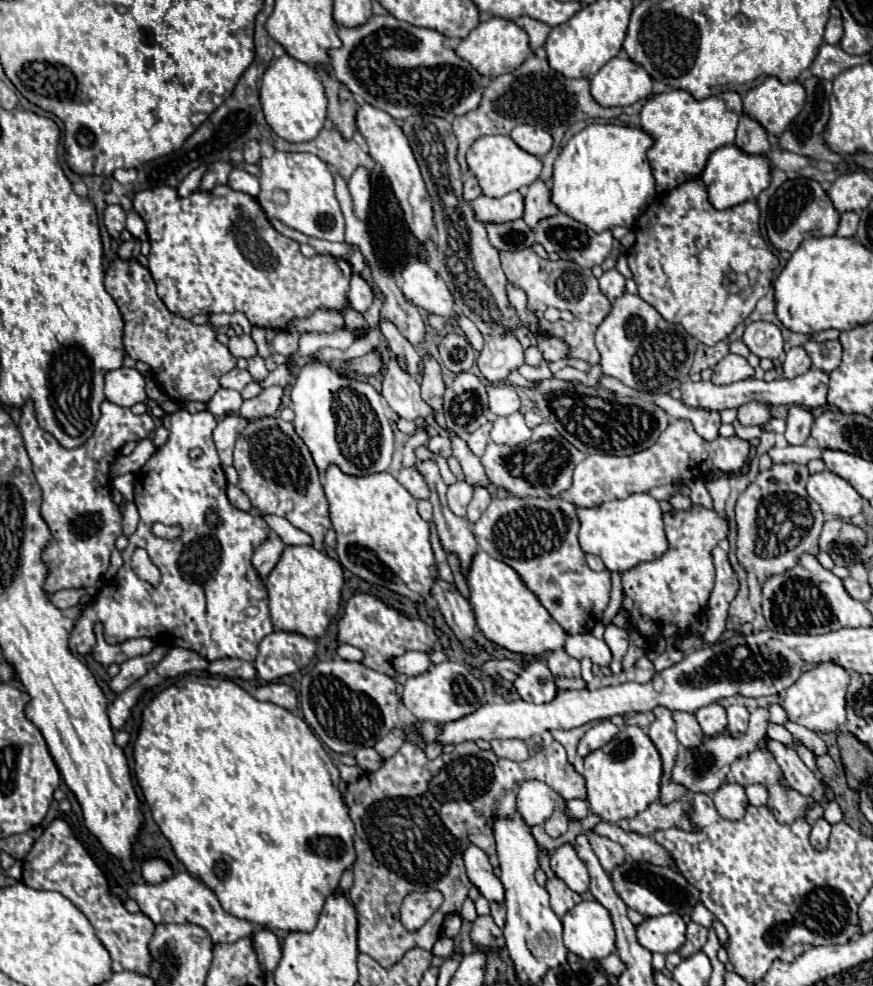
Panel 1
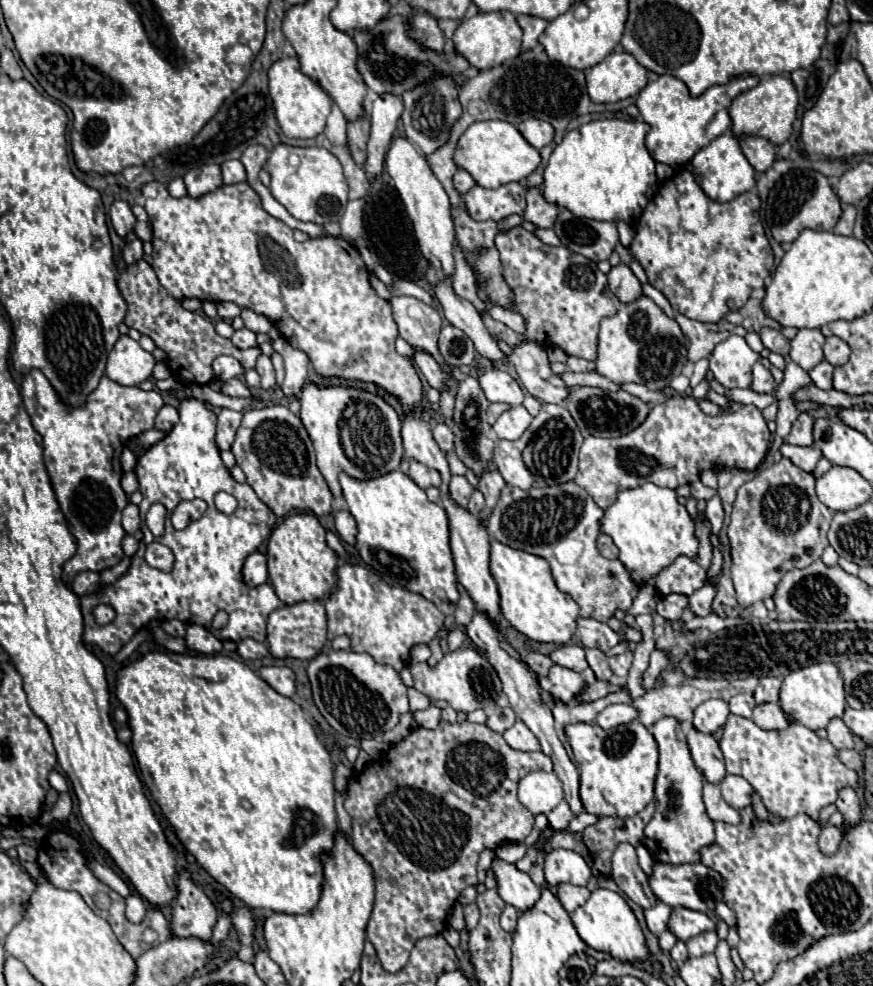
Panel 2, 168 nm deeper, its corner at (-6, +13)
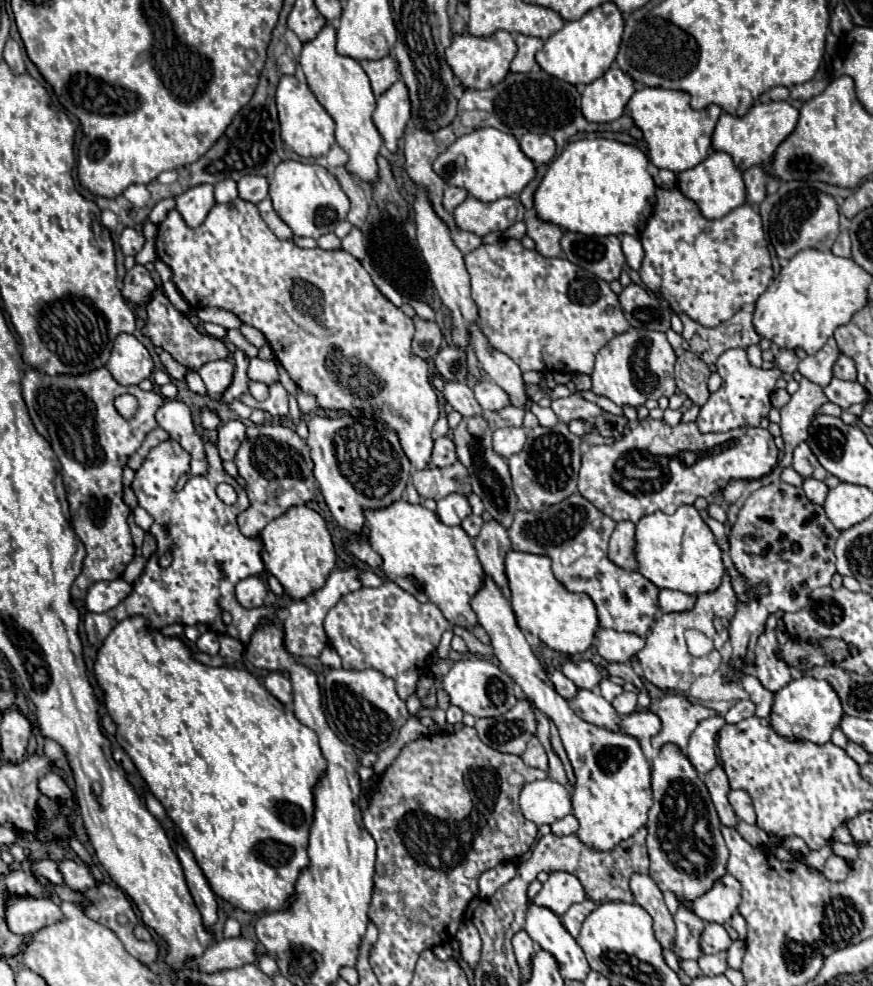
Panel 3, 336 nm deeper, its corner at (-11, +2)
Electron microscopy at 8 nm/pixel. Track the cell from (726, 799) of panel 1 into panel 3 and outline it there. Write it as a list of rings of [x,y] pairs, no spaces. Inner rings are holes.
[[[731,791],[729,793],[729,803],[733,807],[733,811],[737,813],[737,817],[749,825],[755,823],[755,809],[751,803],[751,797],[745,791]]]

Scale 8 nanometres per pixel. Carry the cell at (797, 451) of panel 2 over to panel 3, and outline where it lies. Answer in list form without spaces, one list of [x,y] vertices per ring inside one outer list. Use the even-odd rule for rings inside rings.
[[[809,477],[809,479],[803,481],[803,491],[809,497],[809,501],[813,501],[815,505],[823,505],[829,489],[827,489],[827,485],[823,481],[817,481],[817,479]]]

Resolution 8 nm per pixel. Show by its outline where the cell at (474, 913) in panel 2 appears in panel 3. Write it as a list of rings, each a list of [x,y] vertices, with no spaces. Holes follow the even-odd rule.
[[[467,919],[461,923],[461,929],[455,933],[455,939],[459,941],[459,955],[461,959],[475,969],[477,961],[481,957],[481,937],[477,933],[477,929],[473,927],[473,923]]]

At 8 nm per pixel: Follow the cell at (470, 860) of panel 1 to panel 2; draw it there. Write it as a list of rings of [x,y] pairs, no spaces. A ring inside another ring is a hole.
[[[494,858],[490,864],[490,870],[494,872],[500,898],[512,904],[518,912],[524,912],[526,908],[534,906],[534,902],[540,898],[538,886],[530,880],[526,872],[518,870],[514,864],[502,858]]]

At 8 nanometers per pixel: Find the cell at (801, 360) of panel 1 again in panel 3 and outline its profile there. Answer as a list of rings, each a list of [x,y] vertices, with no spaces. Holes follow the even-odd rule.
[[[831,337],[823,345],[823,349],[819,349],[815,355],[807,355],[805,359],[799,361],[799,373],[821,387],[827,387],[833,377],[833,365],[835,365],[837,357],[839,357],[839,349],[837,349],[835,339]]]

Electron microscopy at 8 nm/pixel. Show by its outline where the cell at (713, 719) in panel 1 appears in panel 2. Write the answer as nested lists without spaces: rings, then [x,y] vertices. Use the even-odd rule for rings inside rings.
[[[710,698],[694,710],[694,728],[712,734],[724,726],[728,716],[730,716],[728,702],[722,698]]]

